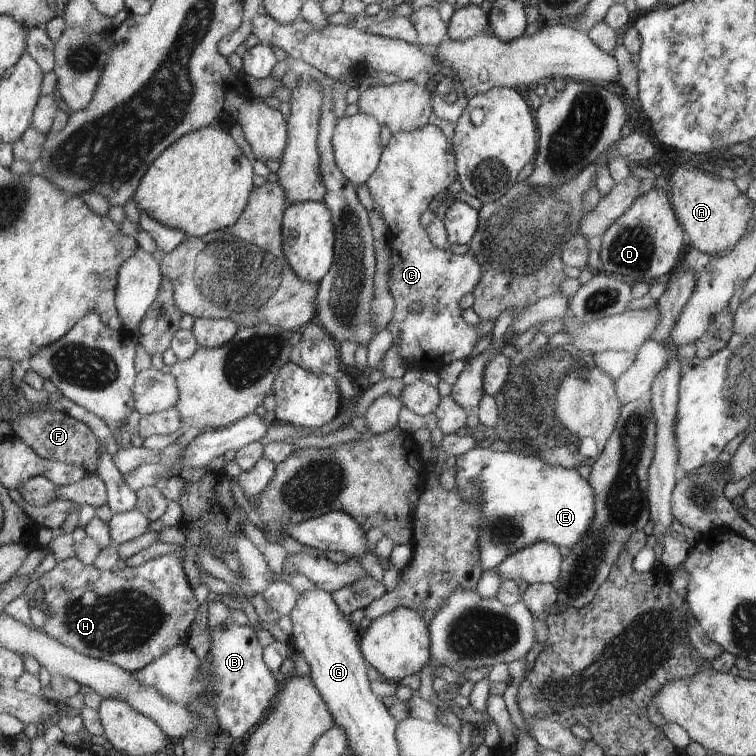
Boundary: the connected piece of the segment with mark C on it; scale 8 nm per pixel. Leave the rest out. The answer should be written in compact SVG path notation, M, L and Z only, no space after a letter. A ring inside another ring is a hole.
M430 125L413 132L402 132L402 130L394 132L383 150L377 171L365 183L370 189L375 208L378 208L378 212L389 227L392 256L390 256L388 287L395 301L395 310L387 329L394 337L393 344L400 344L398 354L402 361L409 365L410 370L417 367L420 370L431 369L438 372L455 360L466 360L472 354L479 338L492 336L494 330L494 320L492 322L481 321L480 328L478 328L478 326L467 324L460 316L463 310L460 304L461 299L466 294L472 293L482 278L481 263L472 254L458 254L457 256L451 251L434 247L428 232L419 223L422 213L430 206L430 200L434 200L436 194L446 190L456 180L458 180L457 158L453 144L448 142L448 138L444 136L440 128ZM414 302L422 304L420 312L410 310Z

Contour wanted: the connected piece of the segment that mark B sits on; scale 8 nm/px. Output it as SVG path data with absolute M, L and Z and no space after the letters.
M231 618L231 621L216 626L211 632L210 654L206 658L198 658L196 654L186 645L180 644L169 653L165 653L162 657L156 658L150 662L143 670L135 673L136 678L156 690L156 692L170 698L172 702L178 702L184 706L196 704L196 702L206 702L210 700L218 724L221 730L226 730L233 739L242 738L245 734L252 731L254 726L261 723L264 719L266 710L272 706L274 695L279 693L280 684L276 682L276 678L272 676L263 660L263 648L256 637L256 630L251 626L242 626L238 618Z

